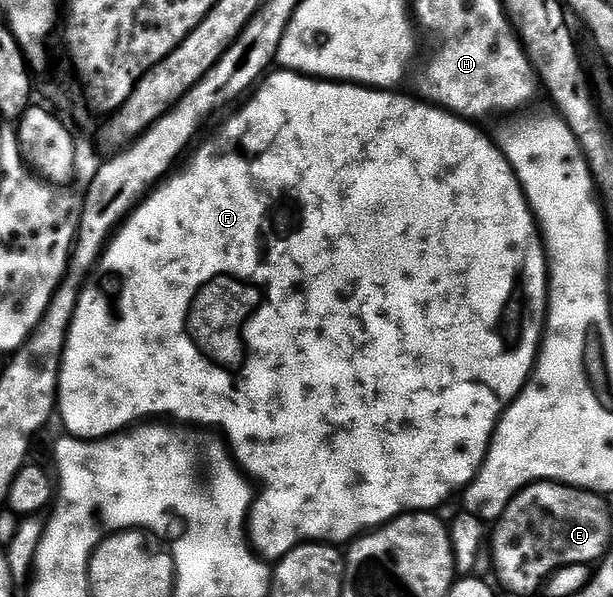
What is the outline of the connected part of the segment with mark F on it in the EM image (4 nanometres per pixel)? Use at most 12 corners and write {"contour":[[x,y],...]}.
{"contour":[[271,71],[57,417],[222,433],[278,562],[467,488],[547,250],[434,103]]}

